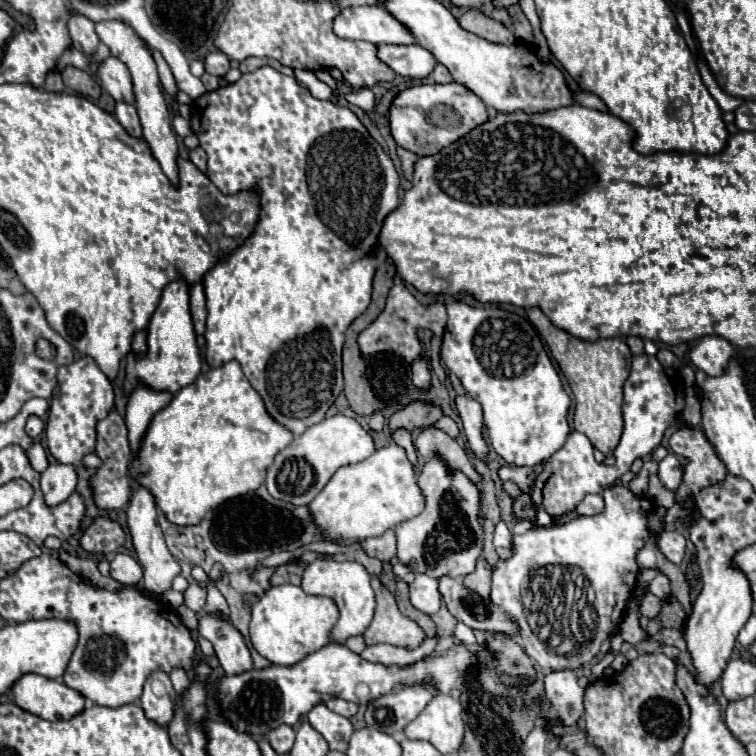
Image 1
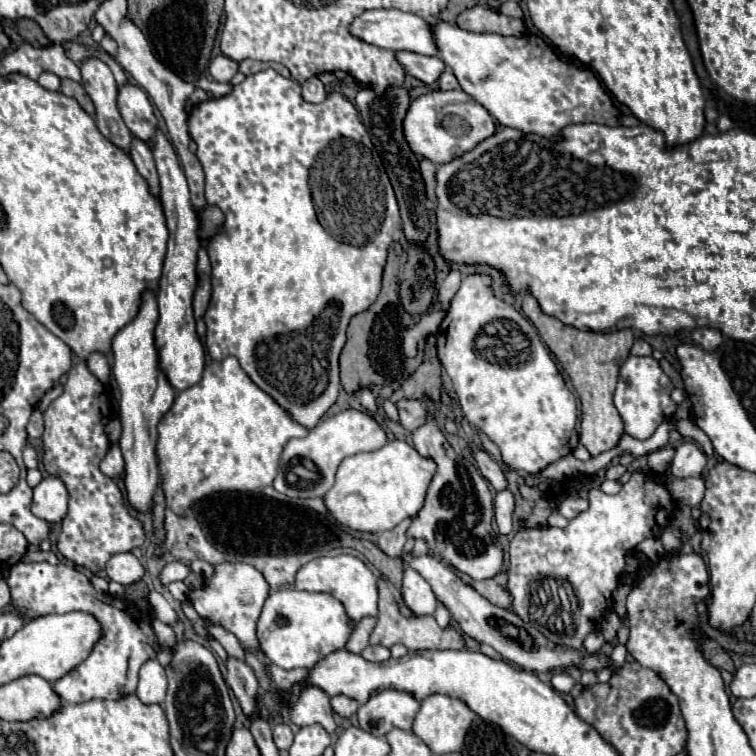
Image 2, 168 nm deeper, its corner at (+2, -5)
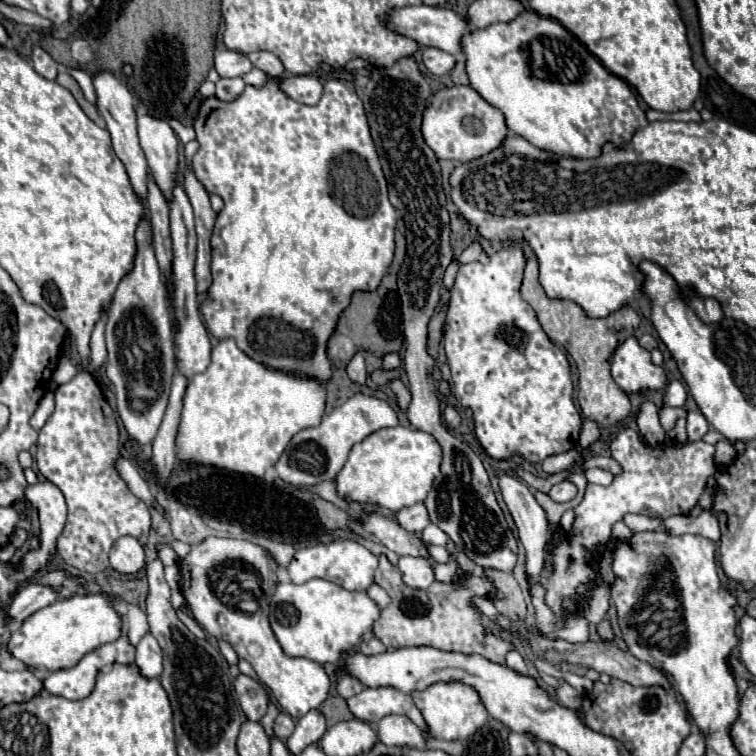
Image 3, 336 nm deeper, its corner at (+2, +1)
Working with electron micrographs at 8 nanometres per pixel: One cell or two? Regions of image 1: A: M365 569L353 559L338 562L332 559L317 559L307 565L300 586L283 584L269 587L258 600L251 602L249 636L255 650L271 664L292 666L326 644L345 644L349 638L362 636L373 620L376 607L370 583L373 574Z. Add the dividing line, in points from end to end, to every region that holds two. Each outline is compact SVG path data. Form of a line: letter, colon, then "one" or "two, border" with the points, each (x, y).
A: two, border (300, 586), (307, 593), (325, 595), (336, 606), (338, 617), (328, 633), (330, 642)

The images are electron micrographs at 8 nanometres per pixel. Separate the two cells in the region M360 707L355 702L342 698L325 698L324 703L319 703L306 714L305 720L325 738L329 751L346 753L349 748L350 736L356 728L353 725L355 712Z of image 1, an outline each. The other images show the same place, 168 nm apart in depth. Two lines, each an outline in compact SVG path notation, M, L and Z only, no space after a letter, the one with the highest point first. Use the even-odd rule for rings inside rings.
M332 697L331 699L325 698L325 706L332 712L336 712L340 714L340 716L344 716L345 718L350 718L353 720L355 712L359 710L360 707L355 702L343 700L342 698Z
M319 703L306 714L305 720L325 738L329 751L346 753L349 748L350 736L356 728L356 724L350 718L340 716Z

